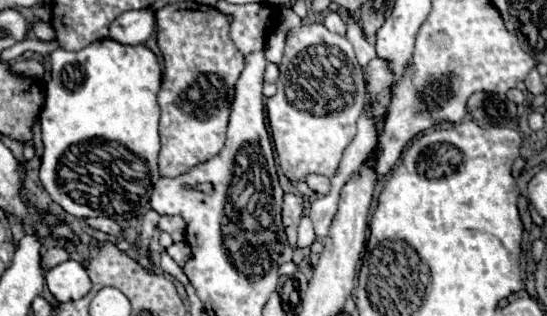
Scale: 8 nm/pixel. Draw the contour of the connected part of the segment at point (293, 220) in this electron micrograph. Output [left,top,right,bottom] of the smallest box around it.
[283,193,303,245]

